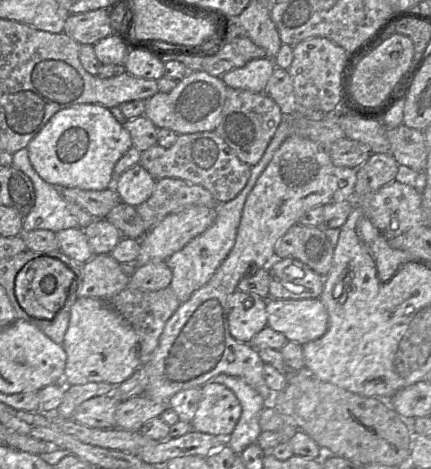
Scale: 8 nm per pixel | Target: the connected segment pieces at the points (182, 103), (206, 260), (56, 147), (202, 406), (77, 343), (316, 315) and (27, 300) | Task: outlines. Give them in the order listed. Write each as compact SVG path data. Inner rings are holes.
M189 71L169 92L157 92L146 100L143 115L157 128L167 128L177 135L214 131L227 97L227 86L221 77L200 71Z
M283 116L283 120L279 124L261 159L257 164L250 167L250 176L244 188L232 200L224 204L216 204L216 217L212 225L166 260L166 264L172 271L172 280L169 287L172 289L180 303L186 302L194 291L204 286L210 280L217 268L231 251L235 243L243 206L249 192L262 171L272 159L275 151L289 136L290 118L285 118Z
M76 104L57 111L28 143L28 157L38 175L60 189L102 191L113 188L113 169L132 147L130 134L108 108Z
M208 382L201 387L201 400L191 421L195 432L228 437L241 415L241 405L226 386Z
M84 297L75 301L62 347L66 363L61 384L65 386L90 382L117 386L141 367L135 331L106 299Z
M270 298L266 313L267 326L299 345L320 338L328 329L328 313L319 298Z
M40 257L26 263L18 272L14 292L20 307L32 319L51 320L64 306L73 273L61 261Z

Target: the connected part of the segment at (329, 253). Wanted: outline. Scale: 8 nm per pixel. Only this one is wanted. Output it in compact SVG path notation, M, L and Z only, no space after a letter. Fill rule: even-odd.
M296 223L279 239L274 248L275 258L293 258L318 275L325 277L333 260L334 248L321 227Z

